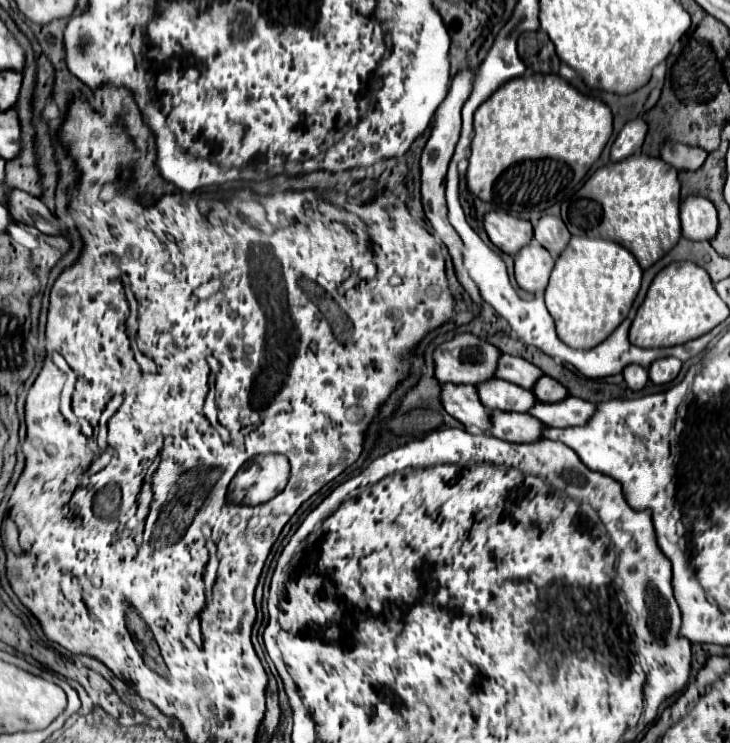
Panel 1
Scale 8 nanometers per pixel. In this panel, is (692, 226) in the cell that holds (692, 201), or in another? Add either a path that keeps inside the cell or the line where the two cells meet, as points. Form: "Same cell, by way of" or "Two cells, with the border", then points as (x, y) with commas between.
Same cell, by way of (694, 225)

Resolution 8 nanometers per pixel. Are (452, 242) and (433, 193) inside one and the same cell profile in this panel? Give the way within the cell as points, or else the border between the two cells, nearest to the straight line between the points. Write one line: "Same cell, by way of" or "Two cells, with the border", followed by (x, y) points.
Same cell, by way of (437, 219)

